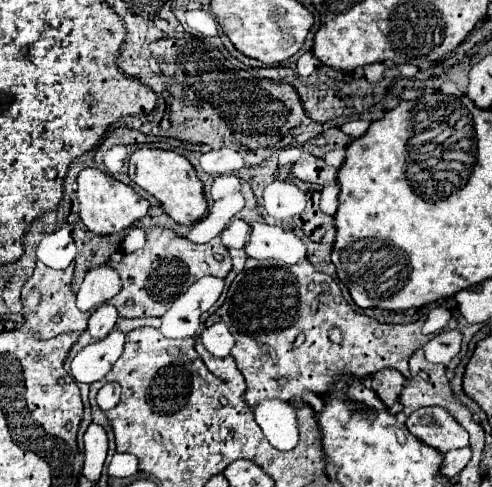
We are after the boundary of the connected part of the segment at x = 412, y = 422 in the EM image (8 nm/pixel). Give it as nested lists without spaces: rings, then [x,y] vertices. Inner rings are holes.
[[[420,408],[412,412],[404,424],[418,440],[440,450],[442,454],[452,448],[468,446],[468,432],[456,424],[444,408]]]

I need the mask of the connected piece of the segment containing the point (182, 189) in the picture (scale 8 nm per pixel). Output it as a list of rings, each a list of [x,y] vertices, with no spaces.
[[[140,148],[130,156],[130,168],[128,176],[134,184],[144,188],[148,194],[152,194],[164,208],[164,212],[178,224],[192,226],[206,214],[206,198],[202,190],[202,182],[196,176],[194,166],[180,154],[168,152],[168,150],[150,150],[150,148]]]

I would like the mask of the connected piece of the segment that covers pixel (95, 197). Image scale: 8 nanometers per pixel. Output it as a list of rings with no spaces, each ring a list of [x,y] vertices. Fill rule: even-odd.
[[[84,168],[78,178],[78,200],[80,200],[80,220],[86,224],[88,230],[94,234],[114,234],[130,228],[136,220],[146,216],[150,204],[142,196],[134,192],[132,186],[112,178],[110,174],[96,170],[96,168]]]

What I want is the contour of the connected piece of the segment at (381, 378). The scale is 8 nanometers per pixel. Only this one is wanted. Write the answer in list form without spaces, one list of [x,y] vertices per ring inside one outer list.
[[[384,368],[384,370],[376,372],[376,374],[370,378],[370,388],[372,388],[372,390],[380,396],[380,400],[390,408],[390,406],[398,400],[400,392],[402,392],[402,388],[404,388],[404,382],[406,382],[406,378],[404,378],[398,370],[394,370],[394,368]]]

